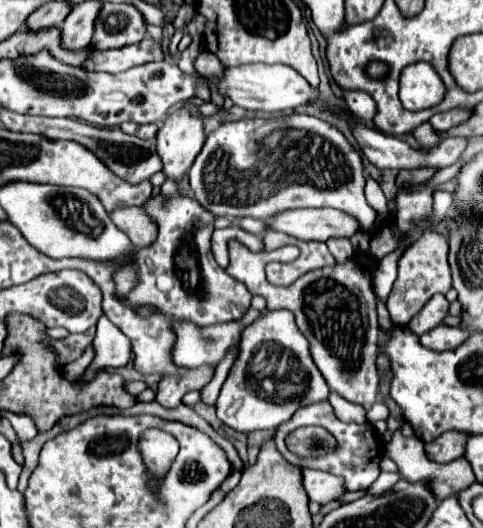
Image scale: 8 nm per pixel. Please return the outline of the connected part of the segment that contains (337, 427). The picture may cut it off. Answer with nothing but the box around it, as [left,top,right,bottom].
[275,400,383,492]

